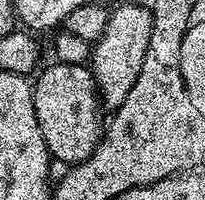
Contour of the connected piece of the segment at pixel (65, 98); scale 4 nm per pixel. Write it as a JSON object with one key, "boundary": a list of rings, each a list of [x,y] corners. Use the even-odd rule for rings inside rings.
{"boundary":[[[53,62],[53,65],[43,72],[36,77],[38,80],[33,84],[35,118],[39,118],[43,142],[56,163],[58,160],[59,163],[65,164],[64,166],[81,164],[95,151],[103,131],[102,121],[93,120],[88,124],[81,117],[81,111],[85,108],[85,100],[81,97],[81,83],[90,79],[90,69],[84,63],[67,65]]]}

